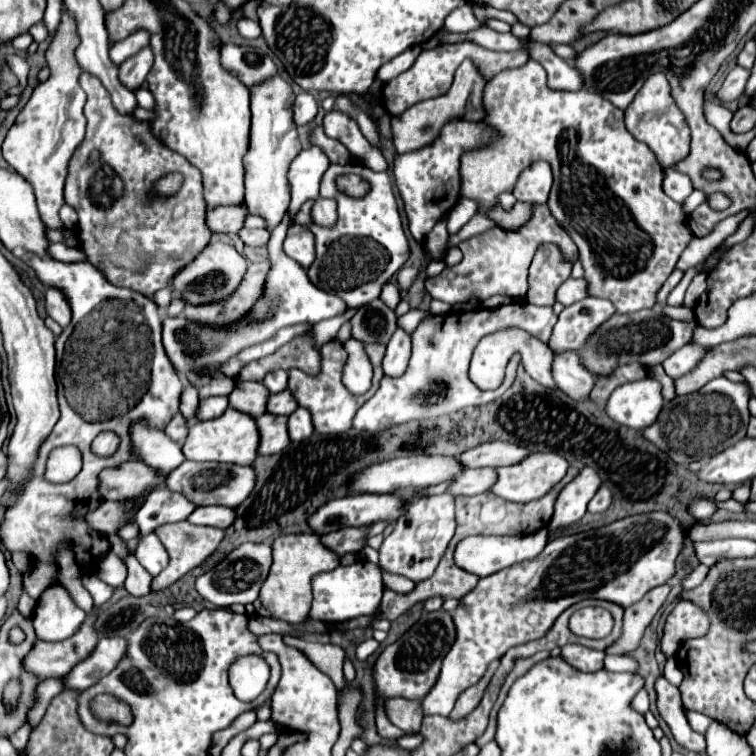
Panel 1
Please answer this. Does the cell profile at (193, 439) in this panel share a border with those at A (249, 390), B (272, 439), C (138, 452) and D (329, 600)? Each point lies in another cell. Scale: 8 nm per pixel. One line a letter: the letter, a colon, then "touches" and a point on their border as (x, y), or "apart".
A: touches (241, 412)
B: touches (258, 436)
C: touches (182, 452)
D: apart

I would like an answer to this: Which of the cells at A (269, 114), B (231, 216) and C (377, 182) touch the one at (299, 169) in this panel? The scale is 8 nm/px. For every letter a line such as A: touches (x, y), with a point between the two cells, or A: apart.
A: touches (288, 182)
B: apart
C: touches (320, 179)

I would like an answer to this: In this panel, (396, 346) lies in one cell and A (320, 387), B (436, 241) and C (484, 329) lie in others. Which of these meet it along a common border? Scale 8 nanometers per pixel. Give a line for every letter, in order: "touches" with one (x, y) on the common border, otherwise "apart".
A: touches (382, 360)
B: apart
C: touches (407, 363)

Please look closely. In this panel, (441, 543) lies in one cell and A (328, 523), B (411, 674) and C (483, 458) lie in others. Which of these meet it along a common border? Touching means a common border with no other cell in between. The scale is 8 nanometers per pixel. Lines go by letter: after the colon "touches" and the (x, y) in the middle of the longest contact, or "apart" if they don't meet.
A: touches (402, 514)
B: apart
C: apart

